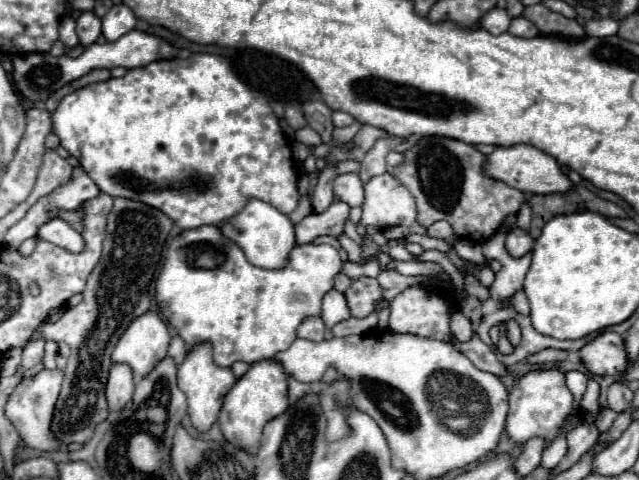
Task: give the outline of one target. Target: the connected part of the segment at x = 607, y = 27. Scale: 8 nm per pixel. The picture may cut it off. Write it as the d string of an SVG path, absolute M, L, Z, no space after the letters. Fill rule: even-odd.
M605 17L605 19L589 19L585 23L585 33L589 37L609 37L609 35L615 35L617 33L617 27L619 23L611 17Z

